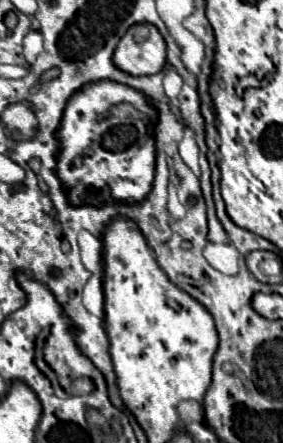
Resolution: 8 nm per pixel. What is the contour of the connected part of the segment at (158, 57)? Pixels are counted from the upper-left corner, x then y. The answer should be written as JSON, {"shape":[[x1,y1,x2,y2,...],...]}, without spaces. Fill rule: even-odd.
{"shape":[[143,26,147,28,147,38,143,42,135,40,135,28,131,28,117,44,115,52,113,52,113,64,117,64,117,68,121,68,121,72,131,74,131,76,149,76,149,74,157,74,163,70,165,66,165,42,159,34,159,30,155,26]]}

